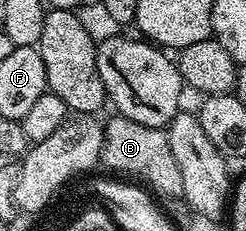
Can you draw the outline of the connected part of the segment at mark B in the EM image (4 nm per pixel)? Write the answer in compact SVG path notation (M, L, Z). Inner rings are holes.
M115 115L103 126L102 168L112 169L112 174L128 173L132 182L150 191L156 198L183 196L183 180L177 168L177 159L173 159L173 151L169 147L169 139L163 129L145 127L145 123L137 123L122 115Z

